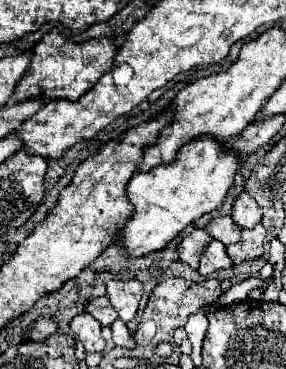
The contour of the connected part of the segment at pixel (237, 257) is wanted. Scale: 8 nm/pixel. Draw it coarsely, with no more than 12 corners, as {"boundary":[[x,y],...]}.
{"boundary":[[242,229],[242,241],[228,245],[234,265],[262,257],[266,229]]}

